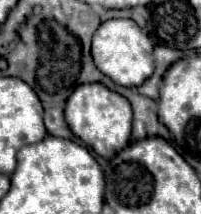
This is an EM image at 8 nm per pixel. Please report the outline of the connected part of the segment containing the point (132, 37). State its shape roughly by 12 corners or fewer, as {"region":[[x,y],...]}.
{"region":[[109,19],[91,55],[117,85],[153,73],[149,35],[131,19]]}

